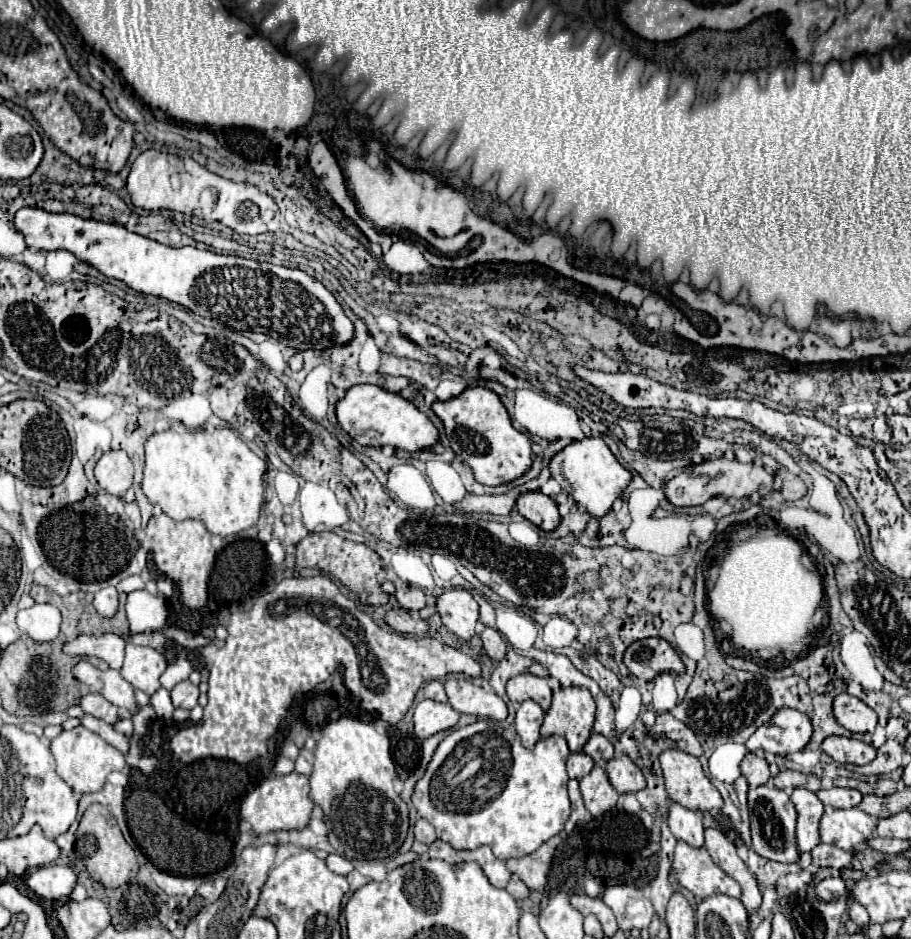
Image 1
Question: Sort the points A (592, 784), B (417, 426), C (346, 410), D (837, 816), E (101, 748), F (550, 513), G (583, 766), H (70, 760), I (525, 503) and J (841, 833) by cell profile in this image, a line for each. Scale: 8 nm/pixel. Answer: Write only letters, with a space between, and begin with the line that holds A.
A
B C
D J
E H
F I
G

